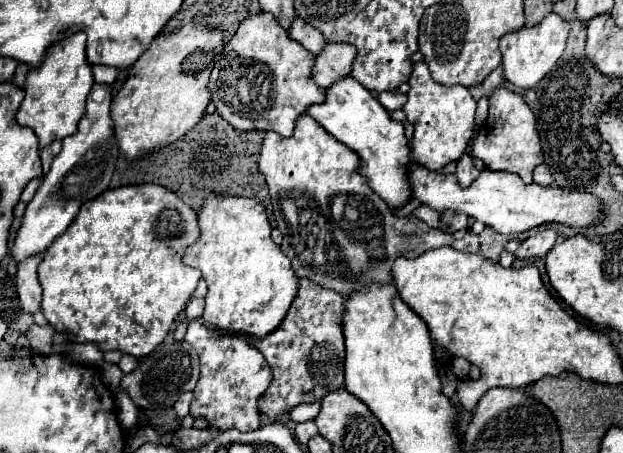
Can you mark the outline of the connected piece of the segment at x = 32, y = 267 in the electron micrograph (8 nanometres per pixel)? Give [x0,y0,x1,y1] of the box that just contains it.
[16,255,42,315]

